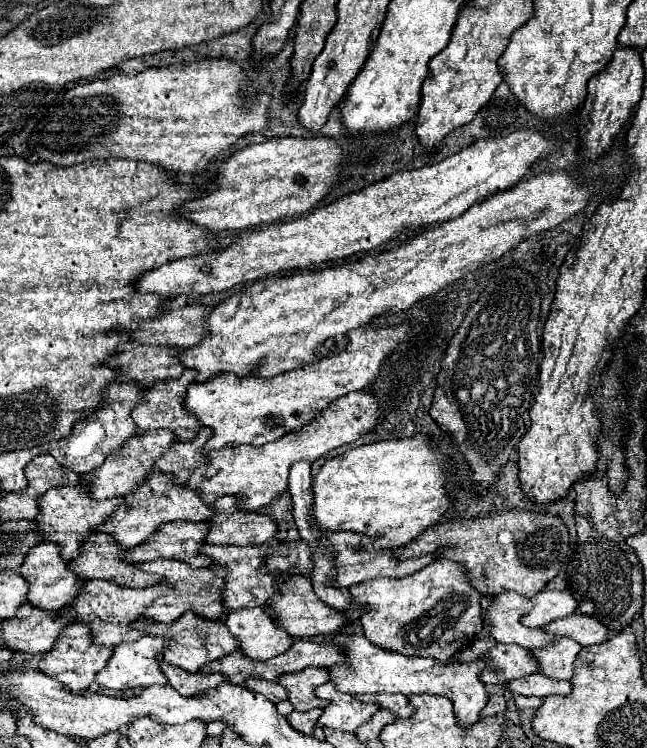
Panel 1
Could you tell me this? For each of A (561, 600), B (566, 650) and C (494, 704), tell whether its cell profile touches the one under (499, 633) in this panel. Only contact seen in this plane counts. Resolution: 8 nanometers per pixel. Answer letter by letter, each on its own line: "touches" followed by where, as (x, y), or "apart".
A: touches (526, 613)
B: touches (543, 646)
C: apart

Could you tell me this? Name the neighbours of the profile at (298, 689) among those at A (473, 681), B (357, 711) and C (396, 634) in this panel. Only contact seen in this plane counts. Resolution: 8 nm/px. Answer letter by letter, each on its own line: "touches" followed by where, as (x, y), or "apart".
A: touches (327, 674)
B: touches (318, 697)
C: apart

